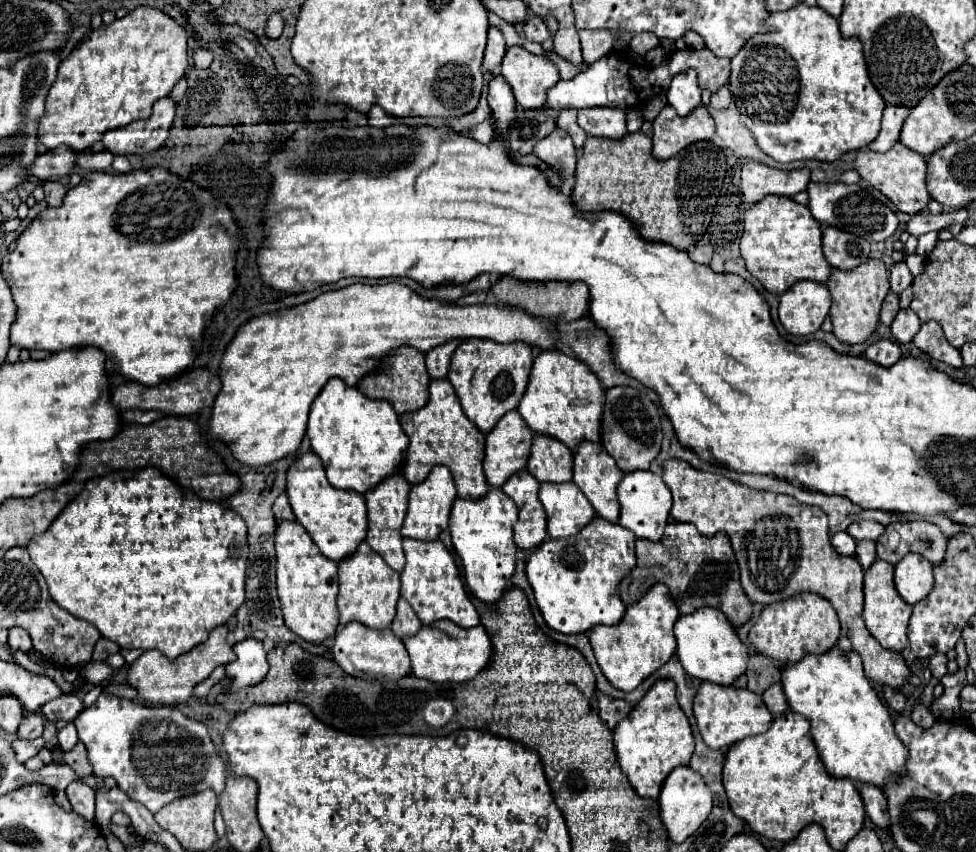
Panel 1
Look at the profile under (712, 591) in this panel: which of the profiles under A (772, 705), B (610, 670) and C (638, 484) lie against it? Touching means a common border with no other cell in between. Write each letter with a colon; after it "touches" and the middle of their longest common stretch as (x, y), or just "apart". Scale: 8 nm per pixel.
A: apart
B: touches (669, 592)
C: touches (651, 539)

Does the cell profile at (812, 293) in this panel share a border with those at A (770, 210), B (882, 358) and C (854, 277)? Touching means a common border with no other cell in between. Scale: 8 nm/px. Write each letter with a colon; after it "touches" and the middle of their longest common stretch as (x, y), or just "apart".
A: touches (799, 281)
B: apart
C: touches (830, 297)

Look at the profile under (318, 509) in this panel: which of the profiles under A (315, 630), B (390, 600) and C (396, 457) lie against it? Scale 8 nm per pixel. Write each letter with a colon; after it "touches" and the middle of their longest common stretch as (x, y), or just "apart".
A: touches (314, 542)
B: touches (352, 552)
C: touches (328, 480)

